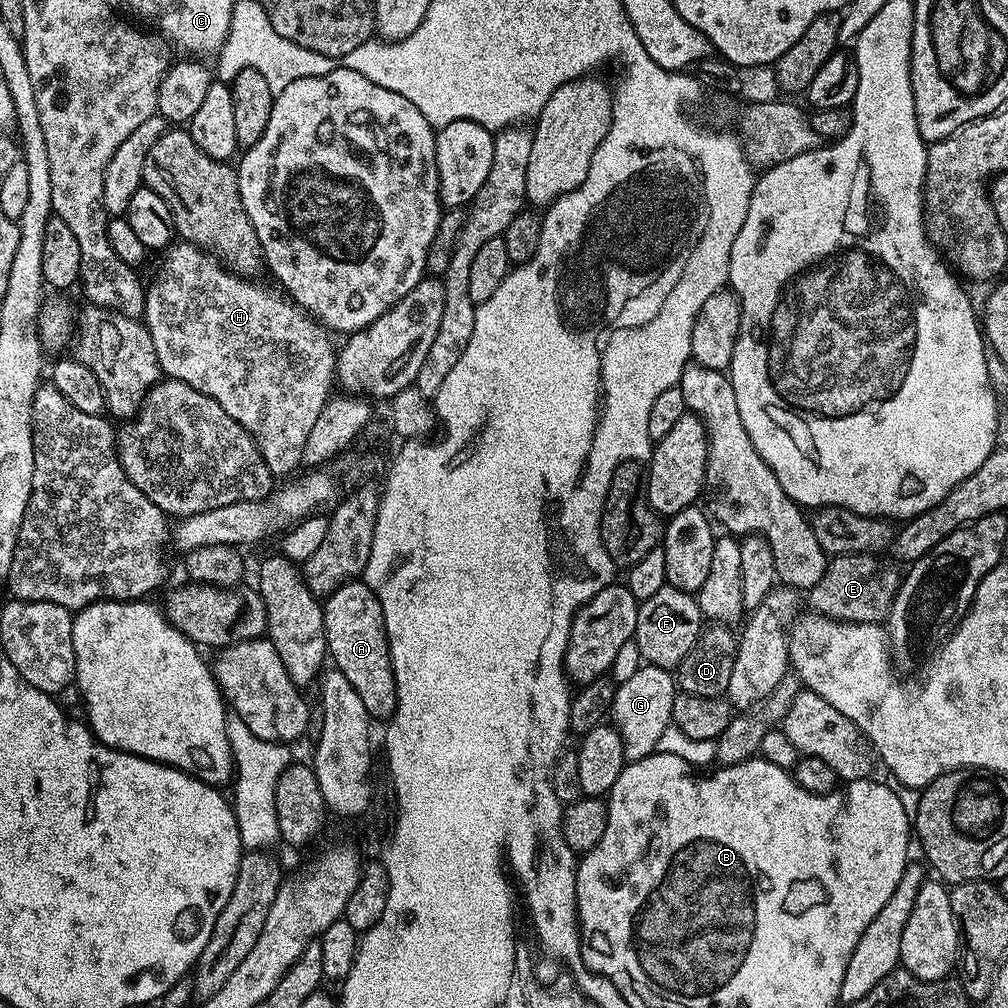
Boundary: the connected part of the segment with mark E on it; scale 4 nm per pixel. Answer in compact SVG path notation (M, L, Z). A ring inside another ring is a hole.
M850 554L829 559L822 579L807 593L817 613L845 622L880 622L892 609L896 592L900 589L901 573L895 572L879 555Z

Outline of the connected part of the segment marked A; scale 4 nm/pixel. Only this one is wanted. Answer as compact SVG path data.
M363 579L343 584L323 601L324 633L328 639L328 656L335 671L346 678L362 698L362 706L369 717L391 721L396 714L396 679L392 659L388 653L388 635L384 625L382 606Z

